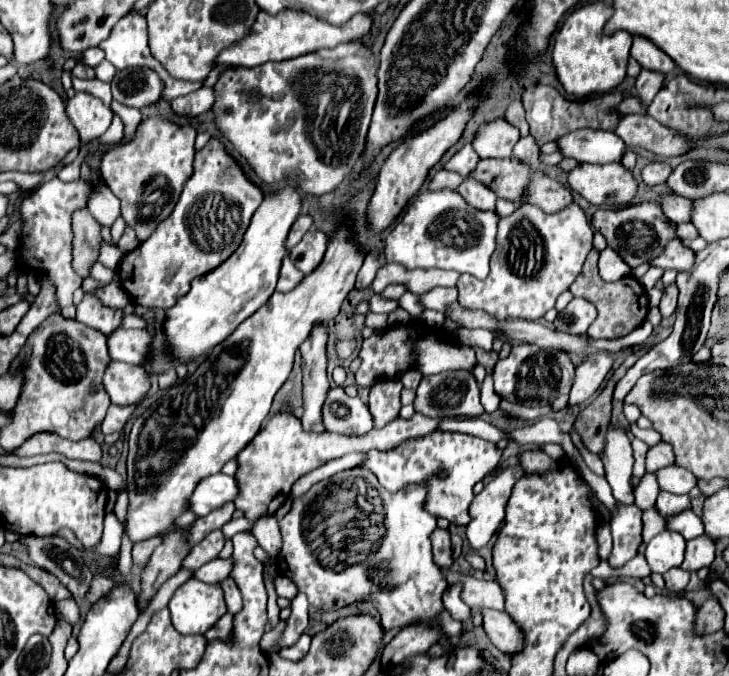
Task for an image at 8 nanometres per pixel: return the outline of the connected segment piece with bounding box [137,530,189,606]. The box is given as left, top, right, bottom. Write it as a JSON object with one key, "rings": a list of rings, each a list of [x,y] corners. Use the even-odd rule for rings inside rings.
{"rings":[[[179,530],[163,536],[163,544],[155,548],[149,564],[141,572],[141,592],[137,594],[137,606],[145,606],[157,594],[159,586],[181,568],[181,562],[187,554],[189,546]]]}

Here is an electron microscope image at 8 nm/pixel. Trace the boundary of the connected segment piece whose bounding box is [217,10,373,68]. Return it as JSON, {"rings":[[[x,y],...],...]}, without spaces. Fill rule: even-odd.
{"rings":[[[283,10],[275,16],[271,16],[267,12],[259,12],[257,22],[251,28],[251,34],[247,38],[243,38],[241,42],[223,50],[217,56],[217,64],[253,68],[253,66],[265,64],[269,60],[297,58],[301,54],[317,52],[321,48],[335,48],[337,44],[359,40],[371,30],[371,26],[373,26],[373,16],[371,14],[359,14],[359,16],[353,16],[349,22],[345,22],[341,26],[331,26],[331,24],[327,24],[327,22],[307,14],[307,12],[299,12],[299,10]]]}

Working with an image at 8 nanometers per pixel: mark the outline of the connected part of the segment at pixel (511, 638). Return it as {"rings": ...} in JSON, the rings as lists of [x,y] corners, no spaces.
{"rings":[[[491,608],[481,610],[483,628],[487,638],[505,654],[515,654],[523,650],[523,632],[515,626],[515,622],[505,612],[495,612]]]}

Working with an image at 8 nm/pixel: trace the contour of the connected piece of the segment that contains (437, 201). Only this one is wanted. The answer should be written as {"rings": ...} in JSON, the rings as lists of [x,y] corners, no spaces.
{"rings":[[[427,190],[413,198],[389,232],[385,240],[385,258],[387,262],[403,264],[407,270],[445,266],[445,270],[461,274],[469,272],[483,280],[489,276],[489,260],[495,252],[497,222],[499,214],[495,210],[479,212],[477,208],[471,208],[455,190]]]}

